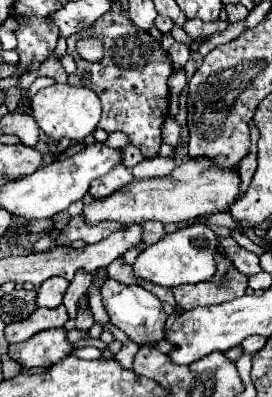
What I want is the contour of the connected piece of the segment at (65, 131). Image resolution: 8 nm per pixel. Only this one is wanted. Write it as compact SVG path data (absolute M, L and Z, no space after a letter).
M54 84L42 88L32 100L32 114L46 136L52 140L70 138L70 140L84 140L92 134L100 120L100 98L94 90L86 86L70 86L70 84Z

